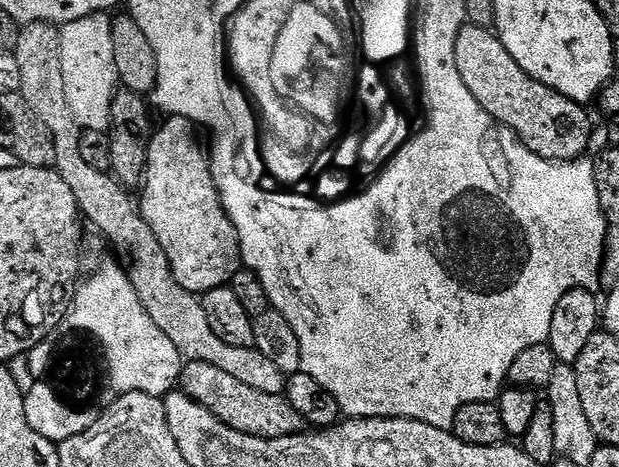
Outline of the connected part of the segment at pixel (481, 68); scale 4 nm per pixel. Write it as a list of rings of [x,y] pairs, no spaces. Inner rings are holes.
[[[466,22],[455,41],[455,61],[463,85],[479,101],[481,108],[503,127],[509,127],[531,153],[562,163],[586,154],[593,139],[593,123],[584,106],[555,89],[535,81],[507,53],[500,39],[488,27]]]

